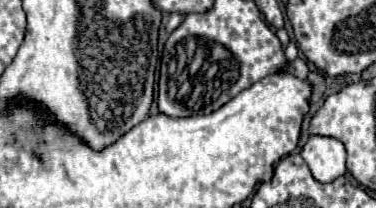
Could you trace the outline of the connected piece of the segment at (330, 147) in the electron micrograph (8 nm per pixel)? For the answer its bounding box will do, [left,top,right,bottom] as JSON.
[301,136,345,184]

